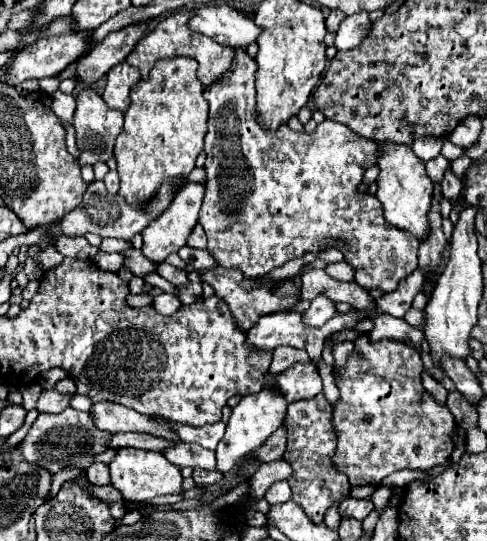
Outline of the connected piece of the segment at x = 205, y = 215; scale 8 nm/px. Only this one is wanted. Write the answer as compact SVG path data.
M236 50L236 60L232 64L232 72L228 72L228 76L224 76L224 80L220 80L220 84L212 84L212 88L204 88L204 98L210 104L210 118L208 118L208 134L206 134L206 196L202 202L202 210L200 210L200 224L208 236L208 252L212 252L212 256L216 258L216 262L224 268L238 268L246 278L260 278L264 274L268 274L274 268L280 268L282 264L286 264L288 260L294 260L306 252L322 252L328 248L338 248L344 254L344 260L354 268L356 272L356 282L366 288L380 288L382 292L394 292L400 284L400 280L404 280L406 276L410 276L416 268L418 268L418 246L420 242L414 236L408 236L408 232L400 232L398 228L394 228L392 224L386 222L384 214L382 214L382 204L376 196L372 194L360 194L358 186L362 184L364 172L374 166L380 158L380 146L374 140L368 140L356 132L352 132L348 126L332 122L332 120L324 120L316 126L314 132L294 132L290 126L282 124L278 130L268 130L258 122L258 112L256 112L256 86L254 86L254 72L256 72L256 62L254 58L250 58L246 54L246 50Z

